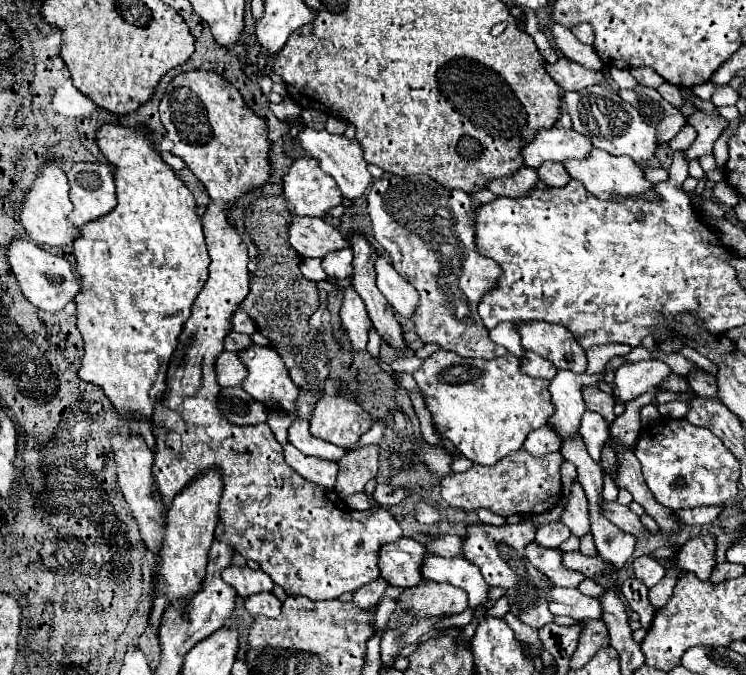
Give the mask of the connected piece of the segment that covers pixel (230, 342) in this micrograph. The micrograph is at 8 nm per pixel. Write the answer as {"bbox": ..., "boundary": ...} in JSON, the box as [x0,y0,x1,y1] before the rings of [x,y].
{"bbox":[225,331,251,353],"boundary":[[[231,331],[231,333],[225,337],[225,351],[233,351],[233,353],[237,353],[237,351],[249,347],[249,345],[251,345],[251,339],[249,339],[247,335],[241,335],[241,333]]]}

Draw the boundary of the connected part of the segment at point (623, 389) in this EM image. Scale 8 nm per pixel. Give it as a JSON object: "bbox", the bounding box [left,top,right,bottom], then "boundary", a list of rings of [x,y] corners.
{"bbox":[613,359,671,403],"boundary":[[[655,359],[647,361],[633,361],[625,363],[617,369],[613,379],[613,397],[621,403],[629,403],[635,397],[643,395],[645,391],[657,387],[665,375],[669,375],[671,369]]]}

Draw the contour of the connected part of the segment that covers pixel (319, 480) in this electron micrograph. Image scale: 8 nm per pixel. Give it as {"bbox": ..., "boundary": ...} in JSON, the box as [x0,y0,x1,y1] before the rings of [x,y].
{"bbox":[283,443,337,489],"boundary":[[[283,443],[283,455],[285,455],[285,463],[289,467],[293,467],[301,477],[305,477],[311,483],[317,483],[321,487],[329,487],[329,489],[335,487],[335,479],[337,479],[335,461],[305,455],[291,443]]]}

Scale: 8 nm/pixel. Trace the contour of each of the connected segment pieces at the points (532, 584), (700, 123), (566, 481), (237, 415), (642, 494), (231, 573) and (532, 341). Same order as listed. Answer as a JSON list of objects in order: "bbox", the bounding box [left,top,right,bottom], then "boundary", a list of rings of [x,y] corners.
[{"bbox":[461,505,563,629],"boundary":[[[557,505],[557,507],[553,507],[553,511],[547,511],[545,515],[533,515],[531,521],[519,523],[519,525],[509,525],[509,523],[505,523],[501,527],[487,525],[487,523],[469,525],[467,535],[463,537],[463,545],[461,545],[463,557],[469,559],[471,563],[477,563],[477,567],[485,575],[487,583],[507,589],[505,595],[511,597],[511,613],[515,613],[525,625],[535,627],[535,629],[541,629],[543,625],[553,621],[553,615],[551,615],[551,611],[547,607],[547,599],[545,599],[547,585],[551,585],[551,581],[529,565],[529,561],[525,559],[525,547],[529,543],[533,543],[533,539],[535,539],[535,525],[559,521],[561,513],[563,513],[563,507]]]},{"bbox":[683,105,729,163],"boundary":[[[695,105],[695,113],[687,117],[687,123],[691,123],[697,131],[697,139],[693,141],[693,145],[683,153],[685,161],[689,163],[691,159],[699,157],[699,155],[705,155],[705,153],[711,153],[713,151],[713,143],[719,139],[719,135],[723,133],[723,129],[729,125],[729,121],[725,121],[723,117],[715,117],[715,115],[709,115],[705,113],[703,109],[699,109]]]},{"bbox":[561,461,577,497],"boundary":[[[569,461],[561,463],[561,483],[563,483],[563,495],[567,495],[567,497],[569,497],[569,487],[571,487],[573,479],[577,479],[577,471],[575,471],[573,463],[569,463]]]},{"bbox":[217,387,267,425],"boundary":[[[241,387],[221,389],[217,395],[217,407],[221,415],[233,425],[255,425],[267,421],[263,403],[255,403],[255,399],[241,391]]]},{"bbox":[611,445,677,533],"boundary":[[[611,445],[611,449],[617,455],[615,485],[619,489],[629,491],[633,495],[633,501],[637,501],[645,507],[645,511],[657,521],[661,531],[671,533],[673,529],[677,529],[677,523],[673,523],[673,519],[669,519],[669,509],[663,509],[661,505],[657,505],[653,499],[653,493],[645,485],[643,475],[641,475],[641,463],[637,461],[633,449],[627,445]]]},{"bbox":[221,565,273,599],"boundary":[[[229,565],[221,571],[221,579],[229,583],[243,599],[249,595],[273,589],[273,581],[269,579],[269,575],[265,575],[263,571],[253,571],[249,567]]]},{"bbox":[517,323,587,373],"boundary":[[[521,323],[517,331],[525,349],[549,359],[557,369],[569,369],[573,373],[587,369],[585,349],[569,329],[551,323]]]}]

